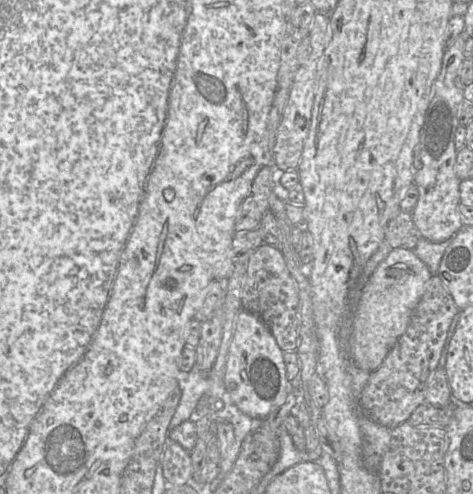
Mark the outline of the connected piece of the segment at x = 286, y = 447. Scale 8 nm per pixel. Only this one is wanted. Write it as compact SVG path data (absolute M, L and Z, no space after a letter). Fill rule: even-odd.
M282 426L277 428L276 435L278 437L280 451L279 457L271 469L273 478L300 462L315 461L322 456L322 450L298 450L293 444L290 435Z

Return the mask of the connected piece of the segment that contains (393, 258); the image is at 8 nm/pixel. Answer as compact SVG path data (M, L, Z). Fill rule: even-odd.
M392 249L367 281L354 309L349 331L349 354L362 370L372 373L406 331L413 311L432 277L427 265L411 249Z

